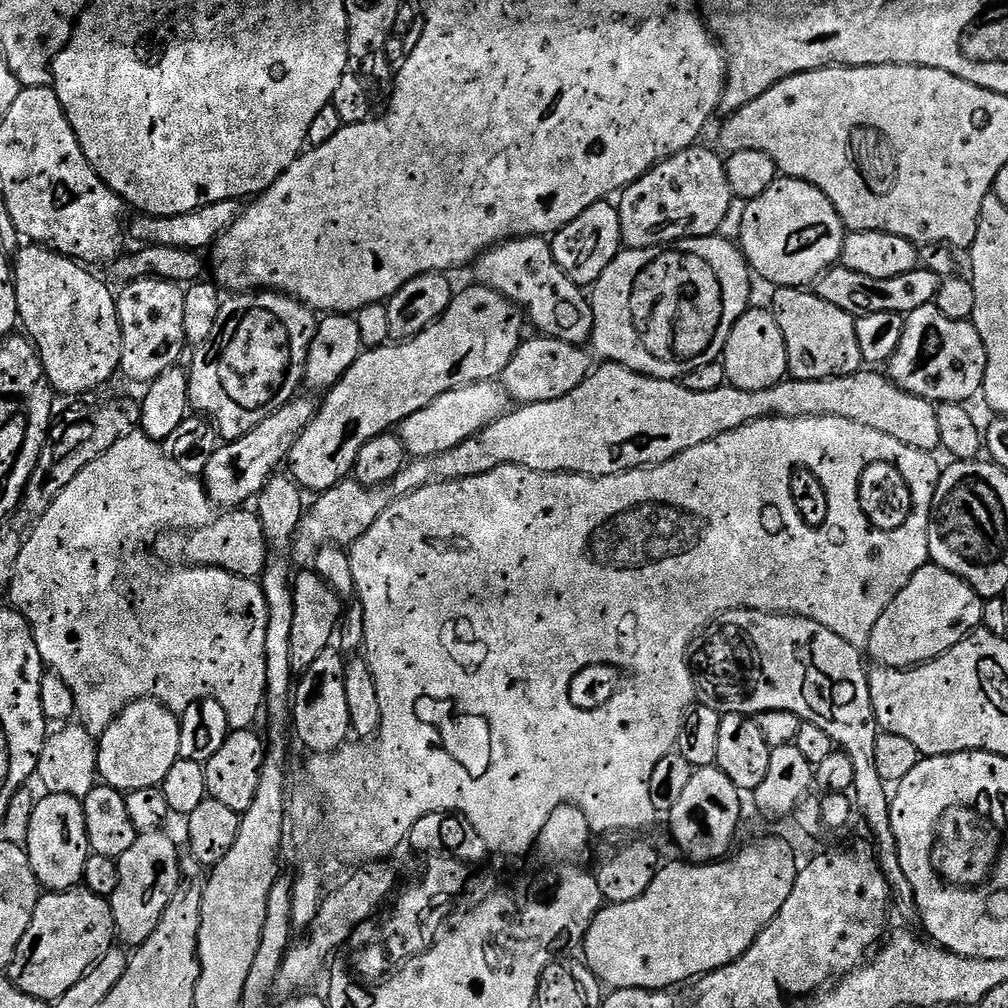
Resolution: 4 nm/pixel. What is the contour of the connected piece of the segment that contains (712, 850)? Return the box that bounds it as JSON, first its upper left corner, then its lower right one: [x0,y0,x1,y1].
[670,766,740,863]

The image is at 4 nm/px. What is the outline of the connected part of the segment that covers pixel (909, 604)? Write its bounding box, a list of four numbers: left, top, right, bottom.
[866,563,984,668]

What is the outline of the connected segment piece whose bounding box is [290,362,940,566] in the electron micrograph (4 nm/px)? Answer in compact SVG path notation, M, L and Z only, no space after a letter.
M604 362L599 365L601 368L589 371L588 377L584 379L577 388L567 389L563 394L558 394L550 402L538 402L537 404L526 404L517 407L515 410L509 411L507 415L498 417L492 424L487 425L483 431L474 433L470 438L466 438L458 446L454 446L454 450L446 450L442 454L432 457L431 460L418 460L415 458L409 459L401 472L398 473L390 483L381 484L379 486L369 486L367 484L360 484L355 478L349 478L341 482L341 484L334 485L330 490L319 493L315 497L316 500L311 501L310 507L305 511L304 517L300 520L300 525L294 537L294 543L290 549L290 556L297 565L308 566L313 563L313 557L321 548L328 545L335 546L351 546L355 540L362 538L362 534L366 534L366 530L370 530L370 526L374 526L374 522L378 517L384 514L385 510L391 506L394 497L399 498L408 496L414 490L425 488L429 482L447 482L450 480L459 480L466 476L480 476L483 472L494 470L498 466L506 466L507 464L517 464L523 468L529 468L535 472L575 472L582 476L617 476L620 472L626 472L633 468L647 468L666 462L670 458L674 458L678 454L682 454L686 450L690 450L694 446L702 446L702 442L710 442L717 440L724 432L730 430L738 430L742 426L746 426L755 420L764 420L767 416L781 416L782 418L802 418L803 416L837 416L838 418L850 418L850 422L862 422L862 426L871 426L873 430L882 430L882 434L890 434L890 438L898 438L898 442L906 442L906 446L914 446L923 452L935 453L940 448L940 427L938 426L938 414L936 413L936 405L931 400L926 398L918 398L914 394L910 394L906 390L902 390L892 381L883 371L880 370L861 370L850 374L849 376L836 376L833 380L794 380L785 378L781 384L776 384L773 388L766 390L738 390L731 386L725 386L718 390L706 390L706 394L698 394L691 392L684 388L683 383L674 380L659 380L653 376L642 376L638 372L630 371L626 366L621 364L614 364L611 362Z

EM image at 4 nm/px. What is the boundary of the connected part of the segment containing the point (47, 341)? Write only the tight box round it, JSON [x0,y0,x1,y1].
[14,246,122,396]

